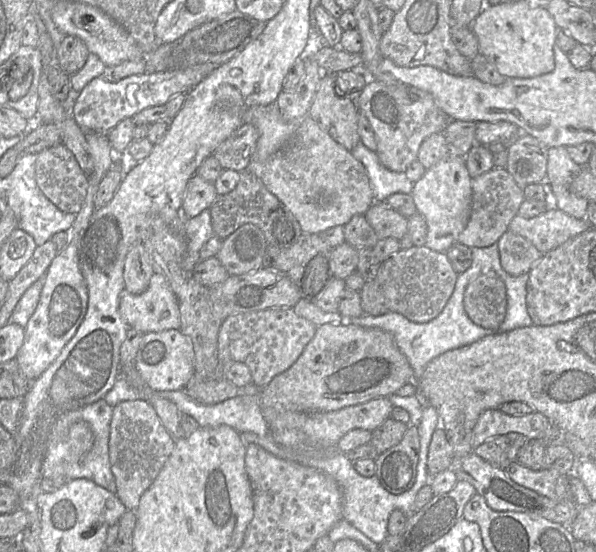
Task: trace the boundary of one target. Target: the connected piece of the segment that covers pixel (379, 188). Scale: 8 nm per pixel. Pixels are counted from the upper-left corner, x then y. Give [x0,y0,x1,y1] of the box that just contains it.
[351,141,414,202]

